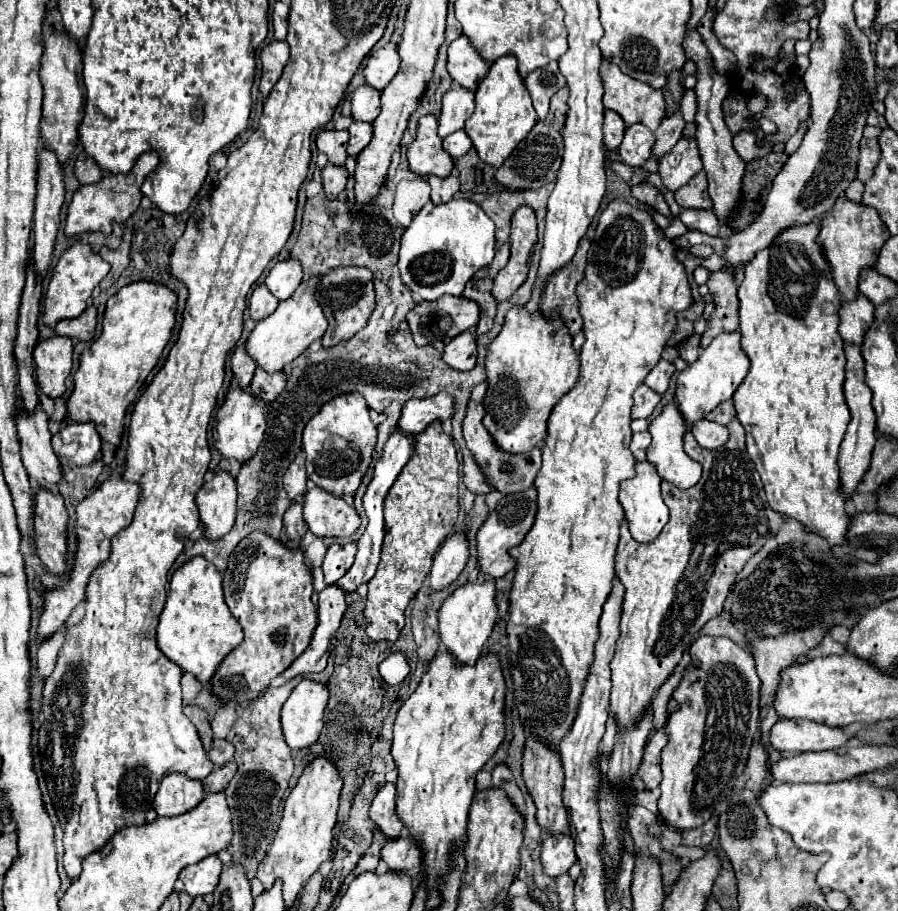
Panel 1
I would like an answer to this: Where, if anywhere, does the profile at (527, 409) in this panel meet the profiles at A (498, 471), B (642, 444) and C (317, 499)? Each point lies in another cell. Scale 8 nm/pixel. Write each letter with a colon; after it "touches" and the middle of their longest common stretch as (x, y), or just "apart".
A: touches (495, 439)
B: apart
C: apart

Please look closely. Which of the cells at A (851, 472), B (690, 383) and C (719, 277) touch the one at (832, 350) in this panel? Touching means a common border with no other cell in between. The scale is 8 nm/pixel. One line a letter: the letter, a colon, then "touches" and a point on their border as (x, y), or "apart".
A: touches (848, 422)
B: touches (748, 359)
C: touches (738, 305)

